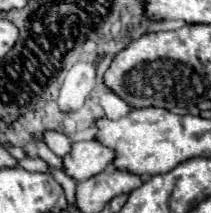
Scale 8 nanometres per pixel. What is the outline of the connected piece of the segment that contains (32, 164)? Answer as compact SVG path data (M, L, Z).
M24 157L24 159L18 161L18 165L20 165L22 169L26 169L26 171L42 171L42 173L44 173L44 171L48 169L46 161L40 159L40 157L36 157L36 159L32 159L32 157Z

